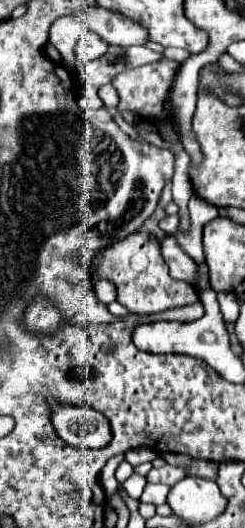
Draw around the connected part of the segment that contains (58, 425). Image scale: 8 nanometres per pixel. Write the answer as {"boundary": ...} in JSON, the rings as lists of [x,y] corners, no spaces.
{"boundary":[[[58,406],[52,424],[58,436],[76,448],[100,449],[112,439],[108,420],[88,406]]]}

